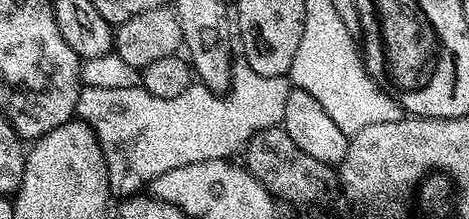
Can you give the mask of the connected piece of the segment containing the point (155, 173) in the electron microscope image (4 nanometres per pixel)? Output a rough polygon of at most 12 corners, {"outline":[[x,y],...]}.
{"outline":[[240,60],[230,96],[85,85],[123,200],[162,172],[235,159],[283,123],[287,77]]}

